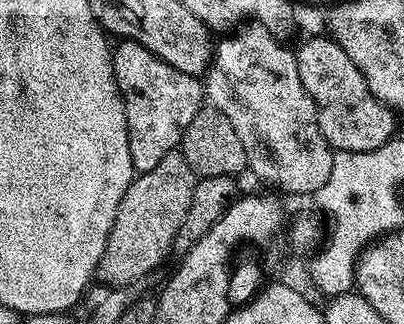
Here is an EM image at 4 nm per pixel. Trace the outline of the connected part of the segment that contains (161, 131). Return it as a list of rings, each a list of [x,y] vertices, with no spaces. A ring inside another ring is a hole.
[[[123,39],[113,49],[116,86],[126,104],[128,118],[128,146],[132,150],[135,173],[152,170],[164,154],[175,151],[182,143],[184,130],[192,118],[204,107],[204,84],[197,76],[189,76],[176,66],[168,66],[152,50],[140,46],[135,40]]]

